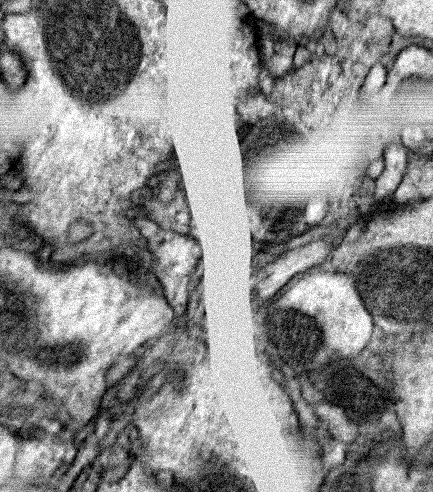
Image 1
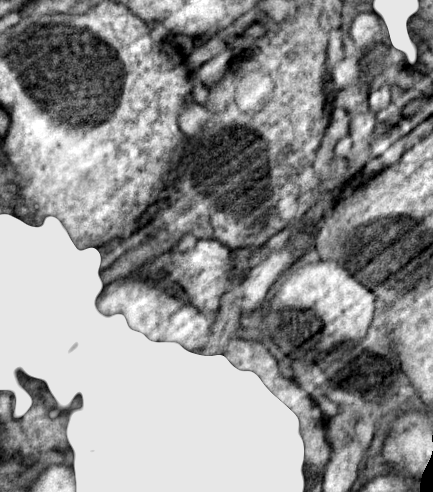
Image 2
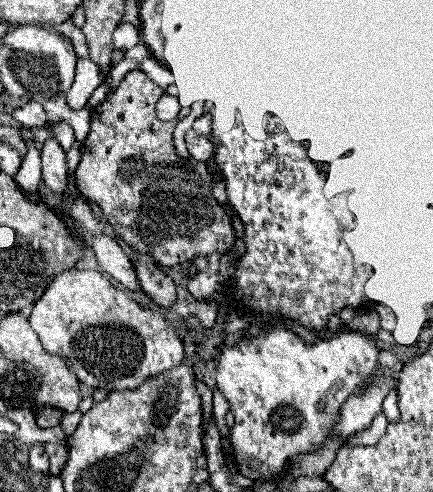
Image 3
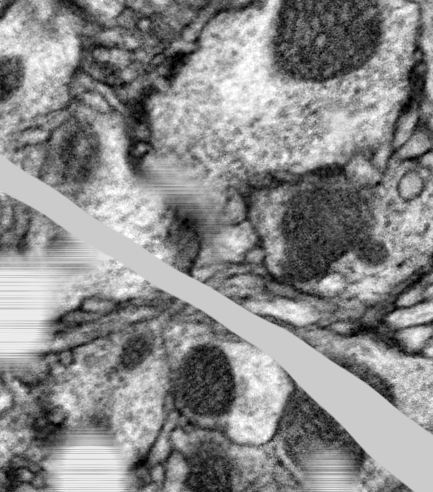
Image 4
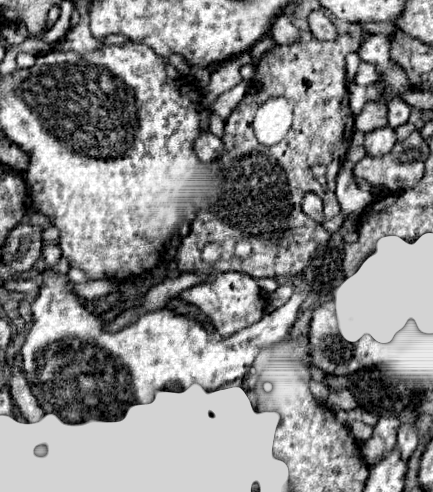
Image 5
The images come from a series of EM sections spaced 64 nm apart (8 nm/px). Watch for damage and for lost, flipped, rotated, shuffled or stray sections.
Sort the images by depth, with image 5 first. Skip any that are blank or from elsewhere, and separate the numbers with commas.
5, 2, 1, 4, 3

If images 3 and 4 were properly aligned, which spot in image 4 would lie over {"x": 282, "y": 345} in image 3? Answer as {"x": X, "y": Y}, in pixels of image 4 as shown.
{"x": 141, "y": 206}

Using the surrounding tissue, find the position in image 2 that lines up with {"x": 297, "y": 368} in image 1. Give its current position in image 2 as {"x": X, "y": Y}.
{"x": 306, "y": 362}

